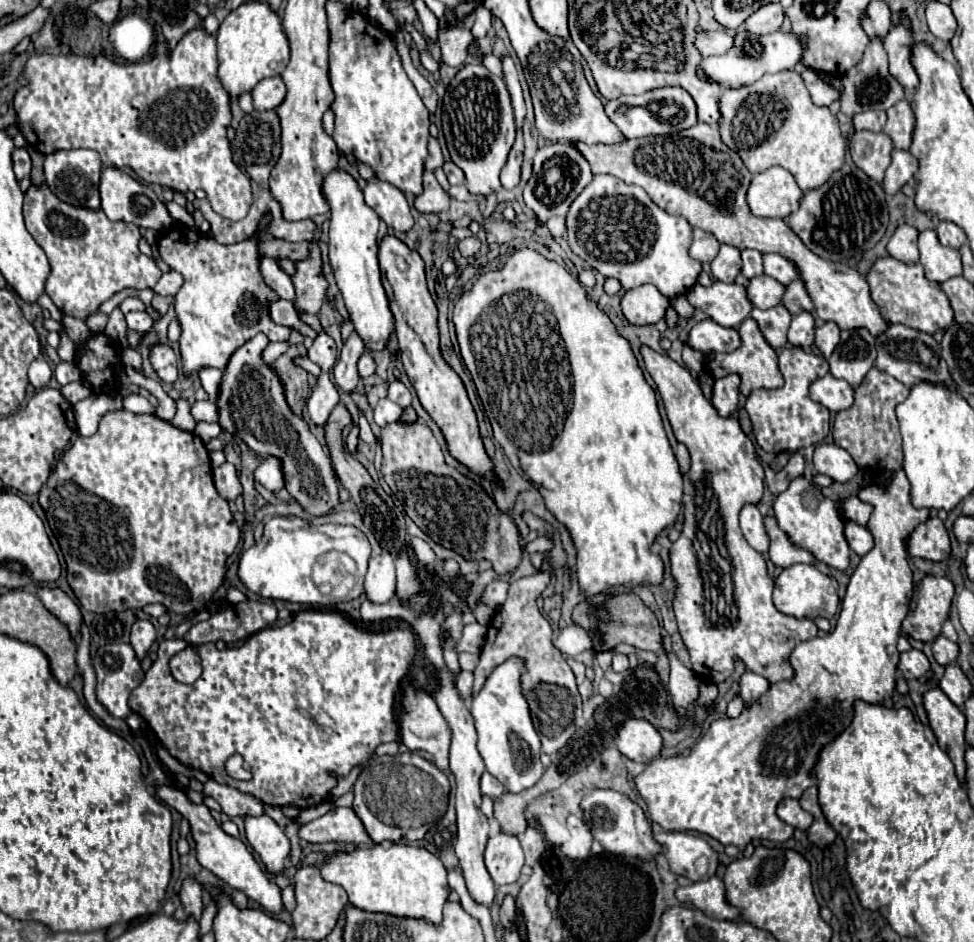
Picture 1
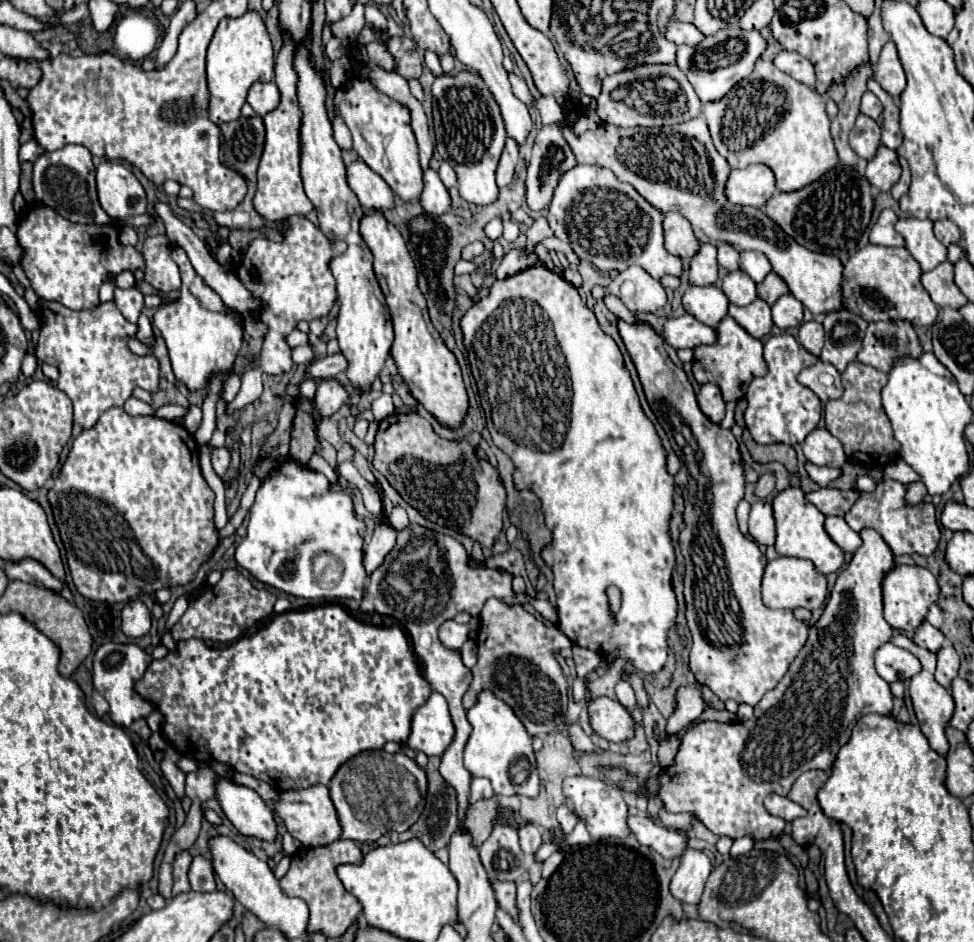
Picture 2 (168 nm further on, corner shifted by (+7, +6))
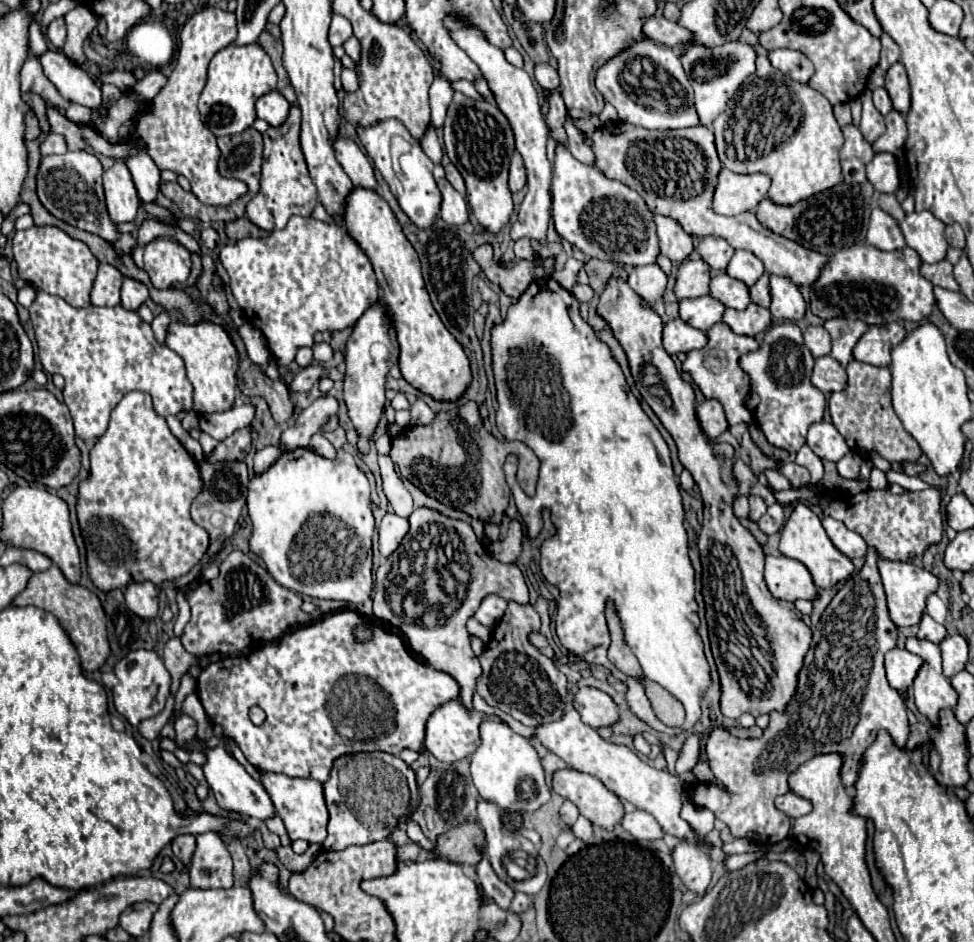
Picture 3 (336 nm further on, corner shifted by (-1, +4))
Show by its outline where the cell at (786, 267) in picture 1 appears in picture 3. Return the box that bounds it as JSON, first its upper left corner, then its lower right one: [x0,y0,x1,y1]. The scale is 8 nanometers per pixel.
[726,251,764,287]

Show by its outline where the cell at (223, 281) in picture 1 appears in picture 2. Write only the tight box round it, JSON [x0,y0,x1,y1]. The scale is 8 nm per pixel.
[154,247,242,391]

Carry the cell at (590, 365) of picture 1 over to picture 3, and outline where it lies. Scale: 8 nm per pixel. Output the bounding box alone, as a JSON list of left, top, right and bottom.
[490,279,710,733]

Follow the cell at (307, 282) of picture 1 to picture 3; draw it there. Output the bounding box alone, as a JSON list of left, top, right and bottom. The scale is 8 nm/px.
[220,217,378,367]

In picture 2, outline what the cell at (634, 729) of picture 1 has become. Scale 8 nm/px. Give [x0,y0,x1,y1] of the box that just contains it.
[588,697,634,743]

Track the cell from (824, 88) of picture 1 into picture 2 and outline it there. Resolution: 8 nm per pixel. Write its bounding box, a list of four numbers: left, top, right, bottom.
[774,51,816,89]

